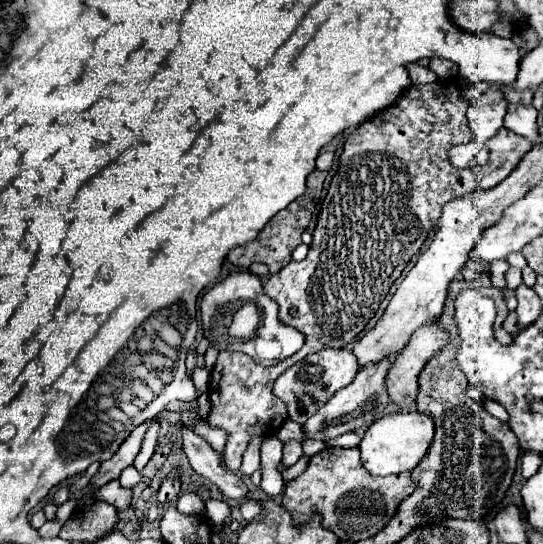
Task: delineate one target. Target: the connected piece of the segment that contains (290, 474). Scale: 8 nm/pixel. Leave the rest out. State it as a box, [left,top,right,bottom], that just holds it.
[282,455,309,483]

